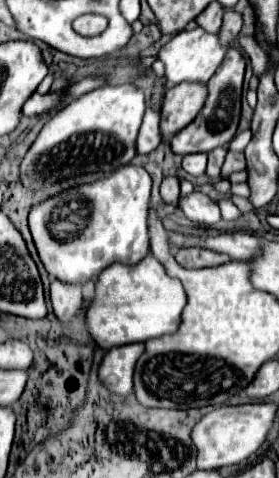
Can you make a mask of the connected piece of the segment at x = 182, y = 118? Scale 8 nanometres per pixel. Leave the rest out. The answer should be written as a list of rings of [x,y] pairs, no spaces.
[[[177,84],[165,90],[161,102],[161,138],[171,138],[199,114],[205,102],[205,84]]]

